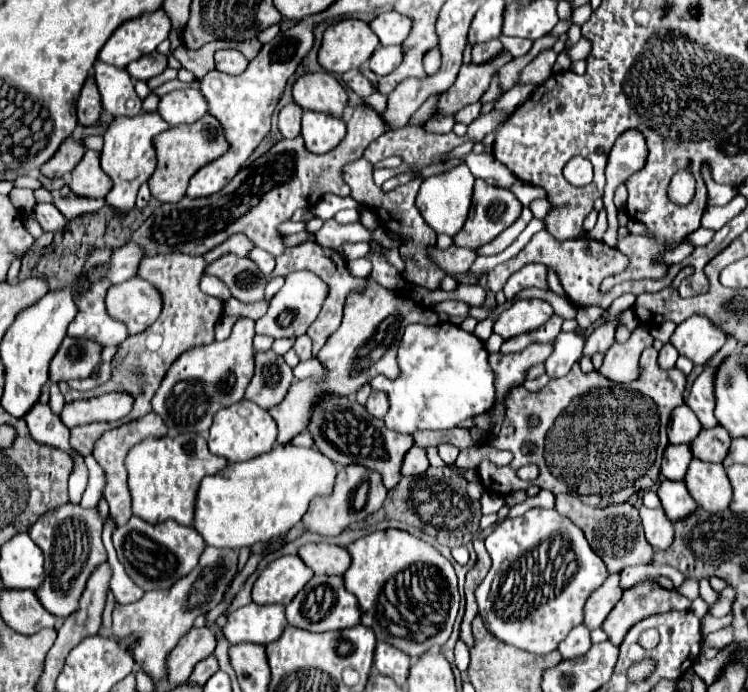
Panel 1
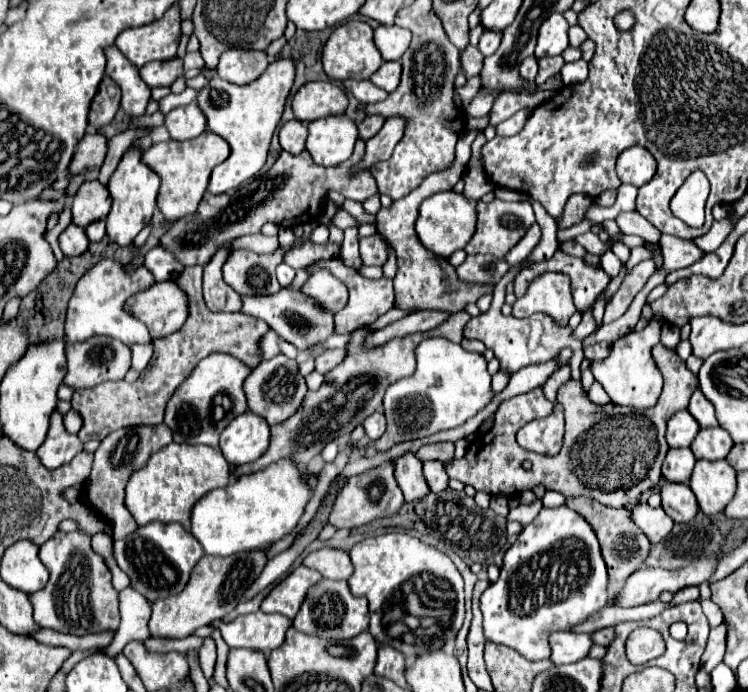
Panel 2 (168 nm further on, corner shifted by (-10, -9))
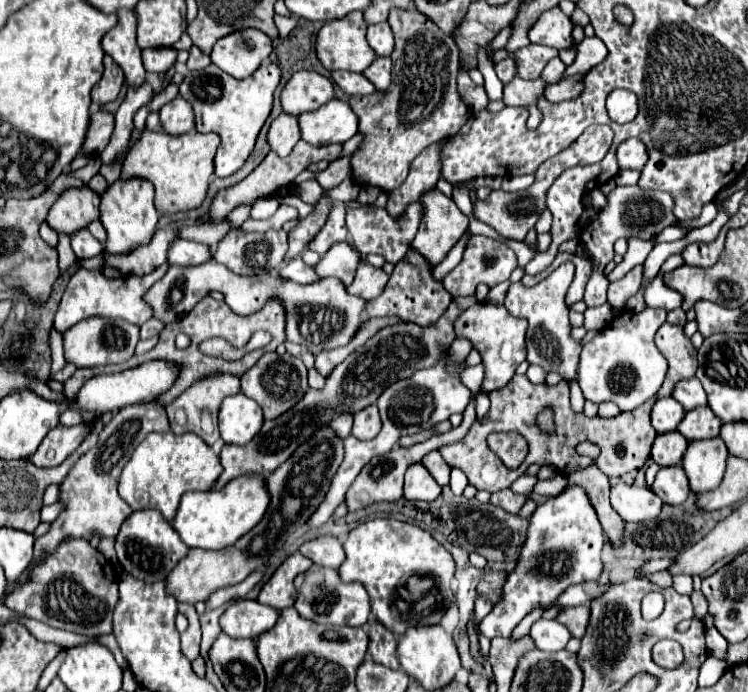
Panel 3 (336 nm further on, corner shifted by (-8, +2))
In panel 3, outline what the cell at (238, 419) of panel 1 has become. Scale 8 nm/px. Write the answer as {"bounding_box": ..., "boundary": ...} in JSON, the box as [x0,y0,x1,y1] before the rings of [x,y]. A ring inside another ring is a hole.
{"bounding_box":[220,393,262,445],"boundary":[[[236,393],[222,401],[220,409],[220,437],[224,443],[246,445],[254,439],[254,435],[262,427],[262,409],[246,397],[244,393]]]}

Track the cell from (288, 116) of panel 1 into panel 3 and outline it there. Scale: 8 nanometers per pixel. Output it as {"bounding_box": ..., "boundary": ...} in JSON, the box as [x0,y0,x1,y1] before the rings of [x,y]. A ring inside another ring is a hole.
{"bounding_box":[268,113,300,157],"boundary":[[[282,113],[276,117],[270,125],[268,131],[268,143],[272,149],[282,157],[292,151],[292,147],[300,141],[300,127],[298,127],[298,117]]]}

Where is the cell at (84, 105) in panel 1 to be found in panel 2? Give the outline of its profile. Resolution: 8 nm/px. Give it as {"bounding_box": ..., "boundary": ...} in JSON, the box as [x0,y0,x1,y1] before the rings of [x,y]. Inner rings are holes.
{"bounding_box":[90,76,120,128],"boundary":[[[106,76],[90,104],[90,124],[96,128],[102,128],[104,124],[110,124],[114,114],[120,108],[120,88],[118,84]]]}

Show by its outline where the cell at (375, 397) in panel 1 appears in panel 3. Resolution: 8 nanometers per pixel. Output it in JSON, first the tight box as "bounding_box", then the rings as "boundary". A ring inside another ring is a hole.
{"bounding_box":[352,405,380,439],"boundary":[[[370,405],[354,413],[352,435],[358,439],[374,439],[380,433],[380,413],[376,405]]]}

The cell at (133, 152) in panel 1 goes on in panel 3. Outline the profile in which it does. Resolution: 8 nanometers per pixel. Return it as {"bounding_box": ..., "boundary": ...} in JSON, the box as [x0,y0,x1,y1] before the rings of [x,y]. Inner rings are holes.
{"bounding_box":[100,179,158,253],"boundary":[[[118,179],[102,193],[102,205],[100,205],[100,221],[108,233],[108,239],[104,243],[104,251],[108,253],[130,253],[140,245],[146,245],[158,223],[158,211],[154,207],[154,185],[146,179]]]}

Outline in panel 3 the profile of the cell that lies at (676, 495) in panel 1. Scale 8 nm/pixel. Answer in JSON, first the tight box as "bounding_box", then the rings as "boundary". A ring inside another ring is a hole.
{"bounding_box":[652,467,690,505],"boundary":[[[662,467],[656,473],[656,481],[652,491],[662,499],[666,505],[682,505],[690,495],[688,477],[682,467]]]}

